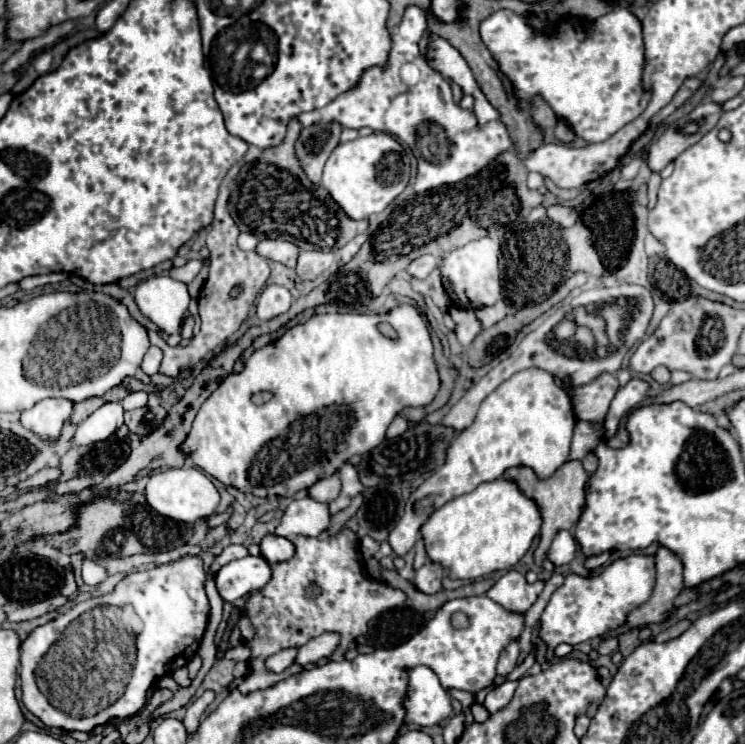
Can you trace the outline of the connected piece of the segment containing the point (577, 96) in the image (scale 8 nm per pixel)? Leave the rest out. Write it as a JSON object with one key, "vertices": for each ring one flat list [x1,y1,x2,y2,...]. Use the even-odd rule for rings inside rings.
{"vertices":[[614,7,610,13,594,19,586,27,568,33,566,27,556,25,556,31,540,37,526,23,524,15,500,9,480,23,482,43,490,49,500,65,500,71,512,81,516,97,524,109,530,107,530,99,540,93,544,101,552,107,558,119,570,123,574,133,588,143,606,141,610,135,618,133,626,123,634,121,646,107,650,93,642,89,642,65,644,65,644,43,642,43,642,23,632,15,628,7]]}

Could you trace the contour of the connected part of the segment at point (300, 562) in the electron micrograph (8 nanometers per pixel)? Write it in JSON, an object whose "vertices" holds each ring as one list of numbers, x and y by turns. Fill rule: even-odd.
{"vertices":[[344,529,328,539,296,535,290,541,296,547,294,557,272,567,274,575,270,583,266,583,260,593,248,599,246,615,238,623,246,645,252,649,250,675,246,675,244,681,238,685,238,691,242,691,242,695,262,691,302,671,300,665,290,665,280,675,268,673,264,667,266,657,286,647,300,647,312,637,318,637,326,631,338,631,342,635,342,643,330,659,342,661,348,645,356,637,368,634,368,622,378,618,385,611,402,608,406,601,406,595,402,591,390,587,390,593,380,593,382,583,366,581,364,563,358,549,358,535,354,531],[310,585,316,585,320,589,320,595,310,597]]}

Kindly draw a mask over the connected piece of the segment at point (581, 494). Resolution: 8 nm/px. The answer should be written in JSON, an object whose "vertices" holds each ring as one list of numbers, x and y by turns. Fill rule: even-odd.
{"vertices":[[572,461,572,463,564,463,564,465,562,465,550,479,546,479,546,481,536,479,534,471,528,469,528,467,508,469,508,471,504,473,504,477,506,477,508,481,514,481,528,499,536,501,538,511,540,511,540,519,542,519,542,527,540,527,540,543,538,543,538,547,534,549,534,563,536,563,540,569,552,573,552,571,556,569,556,565,548,559,550,543,552,543,552,539,556,537,558,531,562,531,562,529,572,529,572,527,578,523,578,519,580,519,580,515,582,515,582,507,584,507,584,503,586,503,586,479,588,479,588,475,586,475,586,471,582,469,582,463,580,463,580,461]]}

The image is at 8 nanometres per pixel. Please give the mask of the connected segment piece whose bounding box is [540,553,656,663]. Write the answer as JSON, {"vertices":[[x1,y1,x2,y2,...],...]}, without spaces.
{"vertices":[[634,553,628,557,620,557,600,575,582,577,576,573,566,575,562,587,558,587,548,605,540,615,540,639,546,643,546,661,554,661,554,649,562,643,578,645,596,637,606,637,608,631,624,625,626,615,636,607,644,605,656,585,656,561,654,555]]}

